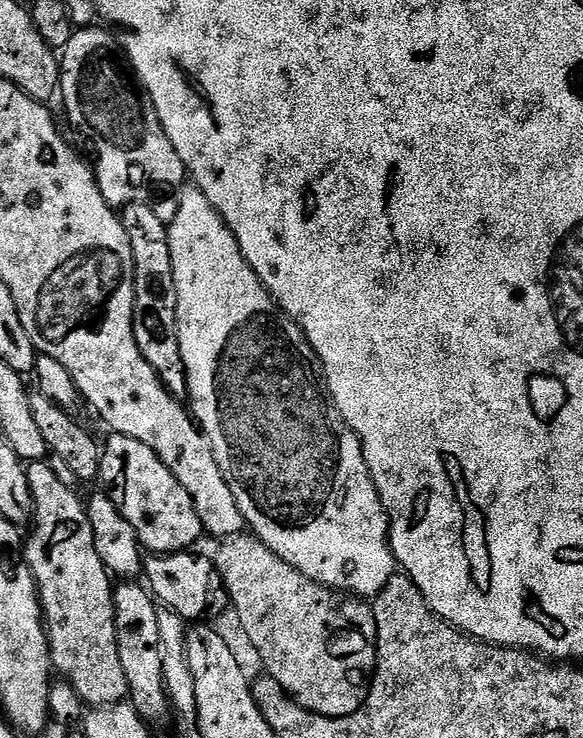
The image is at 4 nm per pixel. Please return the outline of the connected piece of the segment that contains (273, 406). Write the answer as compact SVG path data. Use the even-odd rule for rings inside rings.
M181 187L178 195L180 201L176 204L176 213L172 220L170 216L168 237L170 258L174 258L174 286L178 294L178 346L182 350L182 362L186 366L191 415L214 450L214 458L230 486L230 494L234 494L234 502L238 502L238 510L242 510L245 525L267 548L274 550L278 558L282 558L314 582L353 596L375 598L386 586L386 582L397 575L398 565L392 557L392 547L388 544L388 515L372 481L360 439L354 434L354 430L348 428L348 423L340 417L340 411L326 395L318 379L318 357L306 334L287 314L280 311L276 300L266 290L258 274L254 274L254 270L246 262L234 234L226 226L218 210L210 206L206 194L202 194L198 187Z

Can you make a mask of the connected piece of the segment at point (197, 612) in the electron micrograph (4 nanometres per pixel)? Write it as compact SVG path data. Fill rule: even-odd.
M192 552L149 555L142 564L142 572L149 591L165 607L174 609L185 621L194 622L203 616L212 605L224 600L223 585L216 579L213 561ZM147 578L147 579L146 579Z

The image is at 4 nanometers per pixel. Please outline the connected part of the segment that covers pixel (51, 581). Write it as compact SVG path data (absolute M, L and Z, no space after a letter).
M32 462L27 465L28 482L32 497L34 498L34 523L31 525L32 537L27 537L26 547L24 550L24 559L28 562L28 569L32 571L32 577L36 580L36 589L40 591L40 606L44 610L44 626L48 630L48 645L52 651L52 667L63 679L68 681L70 686L74 686L74 690L78 690L78 694L84 699L85 705L88 706L105 706L121 703L128 696L128 683L126 682L126 674L122 674L122 661L118 659L118 642L116 641L116 607L112 601L112 593L114 591L114 580L107 568L105 568L102 558L98 558L98 550L94 550L94 530L90 526L90 518L88 517L88 509L83 499L79 500L77 493L69 488L62 476L55 472L48 465L48 462Z

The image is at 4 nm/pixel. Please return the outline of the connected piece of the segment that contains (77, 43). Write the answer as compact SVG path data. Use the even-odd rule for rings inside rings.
M104 26L76 28L70 42L66 42L59 57L58 96L64 99L69 122L96 147L94 171L96 184L102 190L102 198L106 198L112 208L122 210L127 204L144 200L151 188L179 189L185 183L186 173L182 158L178 158L178 150L174 150L170 138L166 138L166 130L162 130L154 102L132 71L132 63L124 52L124 45L107 27L100 27Z

